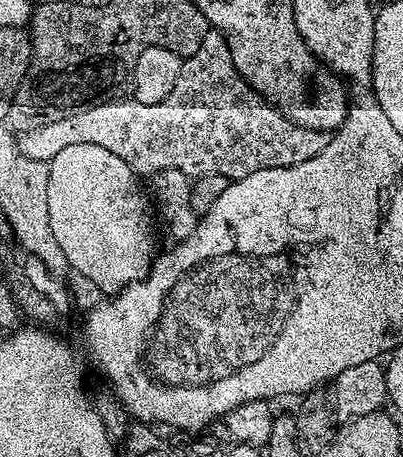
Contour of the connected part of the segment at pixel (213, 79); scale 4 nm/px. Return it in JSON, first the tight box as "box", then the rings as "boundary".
{"box":[18,32,329,180],"boundary":[[[209,32],[202,40],[202,48],[198,48],[194,56],[181,61],[178,84],[174,84],[166,100],[158,104],[142,104],[135,100],[100,102],[97,106],[88,106],[68,114],[62,120],[54,120],[54,124],[23,131],[19,135],[18,145],[22,156],[49,163],[54,156],[58,156],[58,152],[63,152],[73,144],[98,144],[98,148],[114,152],[118,160],[126,160],[128,167],[138,176],[155,176],[161,170],[181,170],[189,176],[217,174],[235,180],[250,176],[250,172],[258,172],[262,168],[302,164],[302,160],[318,156],[318,152],[326,148],[328,140],[329,135],[325,131],[295,126],[279,110],[269,106],[236,71],[227,38],[219,32]]]}

